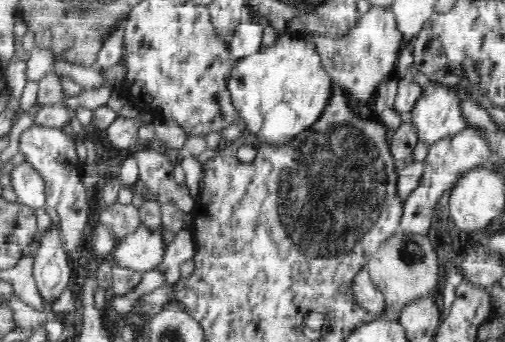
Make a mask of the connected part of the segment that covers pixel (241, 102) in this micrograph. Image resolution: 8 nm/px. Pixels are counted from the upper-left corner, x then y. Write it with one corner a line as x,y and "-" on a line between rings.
278,38
272,46
237,60
237,65
233,67
229,77
228,88
231,92
232,104
238,116
243,119
246,129
254,133
261,142
280,147
289,144
296,135
303,133
321,119
321,115
329,105
333,85
330,75
323,67
315,42
307,39

